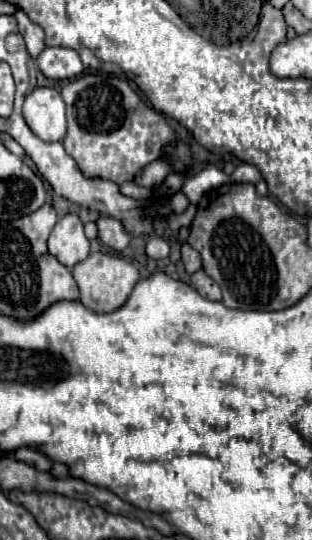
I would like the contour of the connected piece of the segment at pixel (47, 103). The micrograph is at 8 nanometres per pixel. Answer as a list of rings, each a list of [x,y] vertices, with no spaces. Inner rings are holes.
[[[37,87],[23,103],[23,117],[29,129],[45,143],[65,139],[65,103],[59,91],[51,87]]]

